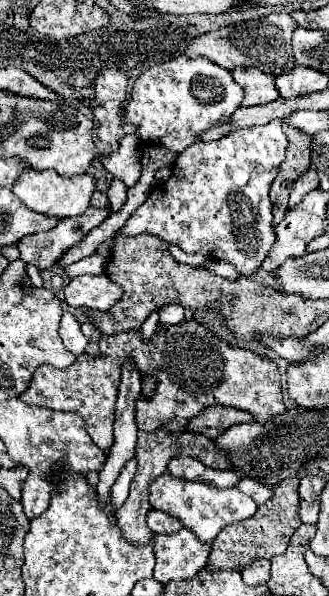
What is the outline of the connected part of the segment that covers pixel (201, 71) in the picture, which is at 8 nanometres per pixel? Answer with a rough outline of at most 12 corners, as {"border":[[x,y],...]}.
{"border":[[209,59],[149,67],[125,123],[173,153],[225,123],[243,91]]}

